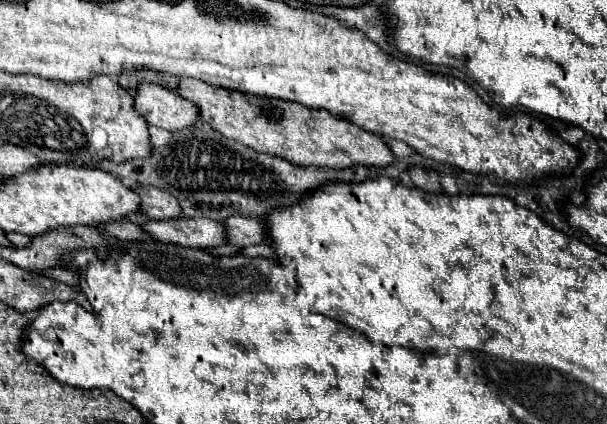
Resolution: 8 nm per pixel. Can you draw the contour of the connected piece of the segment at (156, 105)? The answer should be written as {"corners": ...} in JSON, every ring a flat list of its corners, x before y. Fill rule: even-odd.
{"corners":[[141,84,137,88,135,104,151,126,171,132,195,126,201,120,197,104,183,98,177,90,169,90,159,84]]}

